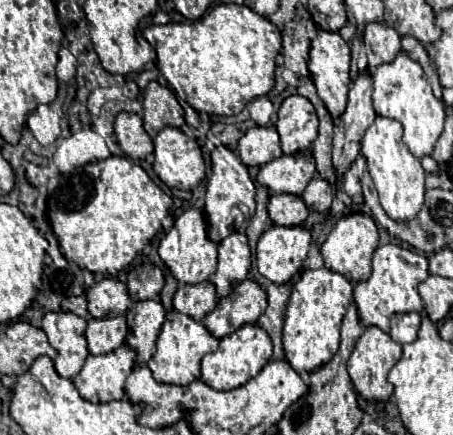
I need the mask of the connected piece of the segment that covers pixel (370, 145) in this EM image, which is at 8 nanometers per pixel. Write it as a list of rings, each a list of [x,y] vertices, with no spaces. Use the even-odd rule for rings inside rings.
[[[376,118],[362,138],[362,156],[368,160],[368,170],[378,190],[380,206],[396,222],[410,222],[418,216],[424,204],[424,170],[402,142],[402,126],[390,118]]]

